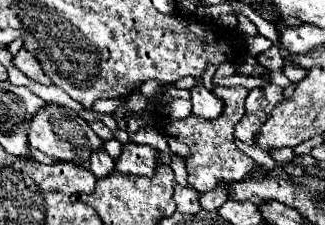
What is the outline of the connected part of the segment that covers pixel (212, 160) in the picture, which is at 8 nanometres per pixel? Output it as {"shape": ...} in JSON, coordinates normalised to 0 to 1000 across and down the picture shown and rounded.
{"shape":[[[658,387],[658,413],[689,449],[689,502],[665,538],[634,538],[597,511],[585,511],[566,538],[523,538],[511,511],[492,511],[492,564],[505,573],[505,591],[572,636],[591,671],[591,689],[572,707],[572,760],[578,760],[578,813],[609,858],[665,840],[665,822],[677,813],[788,796],[782,760],[794,751],[794,724],[732,662],[726,609],[720,609],[720,564],[738,547],[751,511],[751,440],[763,404],[745,387]]]}

